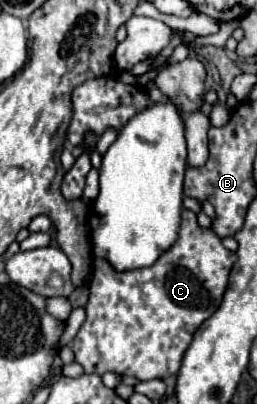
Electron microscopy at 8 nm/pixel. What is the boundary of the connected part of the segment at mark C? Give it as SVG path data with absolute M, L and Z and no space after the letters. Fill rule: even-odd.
M184 209L176 243L164 251L158 261L144 269L116 271L106 259L94 259L94 273L88 285L86 321L72 341L74 361L84 367L84 373L102 375L106 371L132 375L140 381L166 379L178 373L184 351L188 349L194 331L220 307L220 301L228 289L230 271L236 255L228 251L220 237L212 229L202 229L196 221L196 213Z

